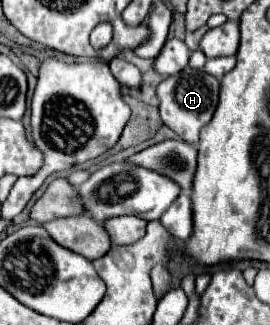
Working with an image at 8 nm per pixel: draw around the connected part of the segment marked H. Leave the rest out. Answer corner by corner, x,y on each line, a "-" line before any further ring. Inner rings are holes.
183,68
181,72
165,78
157,86
157,98
159,98
159,110
161,120
167,124
181,140
197,144
199,142
199,130
213,118
213,112
217,108
217,96
219,96
219,80
215,76
209,76
203,70
195,68

